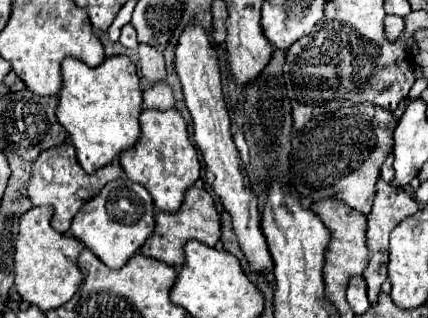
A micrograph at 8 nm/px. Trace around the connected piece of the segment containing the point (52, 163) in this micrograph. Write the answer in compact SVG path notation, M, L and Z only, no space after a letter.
M61 144L57 148L49 148L49 152L41 152L41 156L35 160L33 178L29 180L29 198L33 200L35 206L41 206L41 204L53 206L55 214L51 218L51 224L57 232L65 234L71 228L71 220L81 210L81 206L87 200L91 200L107 182L117 180L117 176L121 176L121 174L123 174L123 168L121 168L119 160L113 160L113 164L109 164L93 174L87 174L79 166L73 144Z

